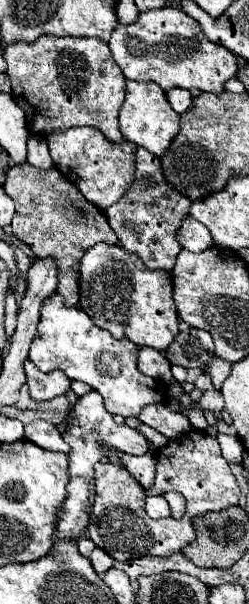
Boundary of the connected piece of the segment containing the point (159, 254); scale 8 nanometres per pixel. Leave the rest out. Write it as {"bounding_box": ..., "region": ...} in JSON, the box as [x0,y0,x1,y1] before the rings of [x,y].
{"bounding_box":[105,148,191,272],"region":[[[137,148],[137,164],[133,174],[133,184],[125,192],[125,196],[105,210],[109,226],[119,238],[119,244],[141,258],[141,262],[149,270],[165,270],[171,272],[175,266],[177,254],[181,252],[181,244],[177,242],[177,230],[181,222],[189,214],[191,200],[179,194],[171,184],[165,182],[161,160],[151,156],[145,148]]]}

